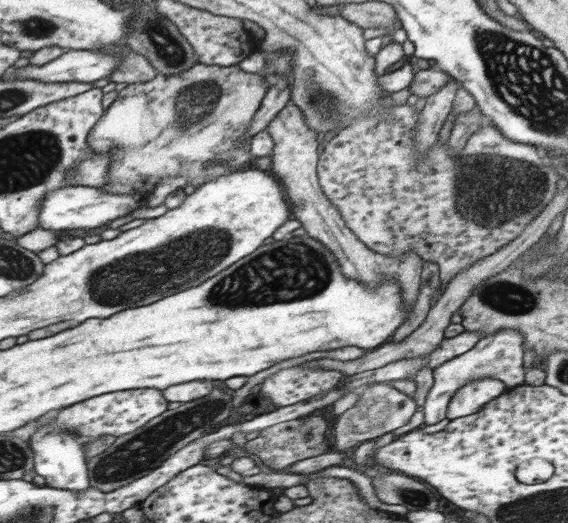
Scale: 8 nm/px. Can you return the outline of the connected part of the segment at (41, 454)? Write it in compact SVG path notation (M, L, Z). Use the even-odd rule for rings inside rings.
M146 388L106 393L60 410L54 421L37 426L27 441L34 451L34 474L44 477L46 485L51 488L86 491L91 488L84 446L86 438L127 435L163 414L168 404L162 392Z

